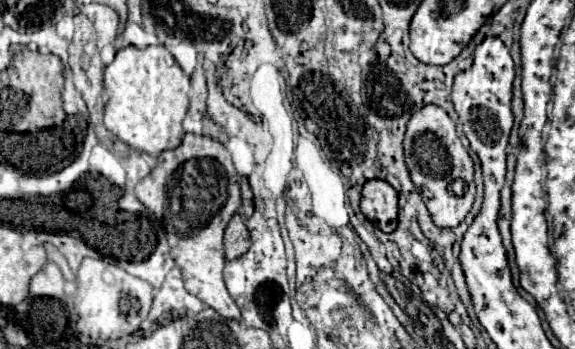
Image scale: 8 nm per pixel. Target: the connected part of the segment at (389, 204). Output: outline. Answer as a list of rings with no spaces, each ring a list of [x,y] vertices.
[[[382,179],[366,181],[360,209],[384,233],[392,233],[398,225],[398,193]]]

